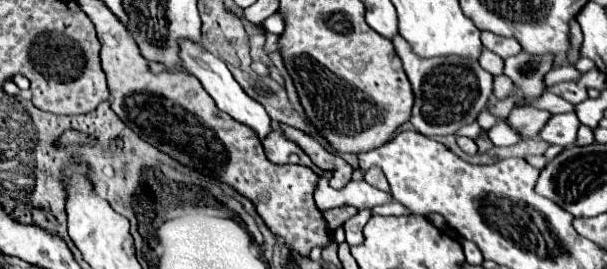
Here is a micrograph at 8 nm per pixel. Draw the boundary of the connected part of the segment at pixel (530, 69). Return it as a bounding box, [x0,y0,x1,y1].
[487,52,553,120]

